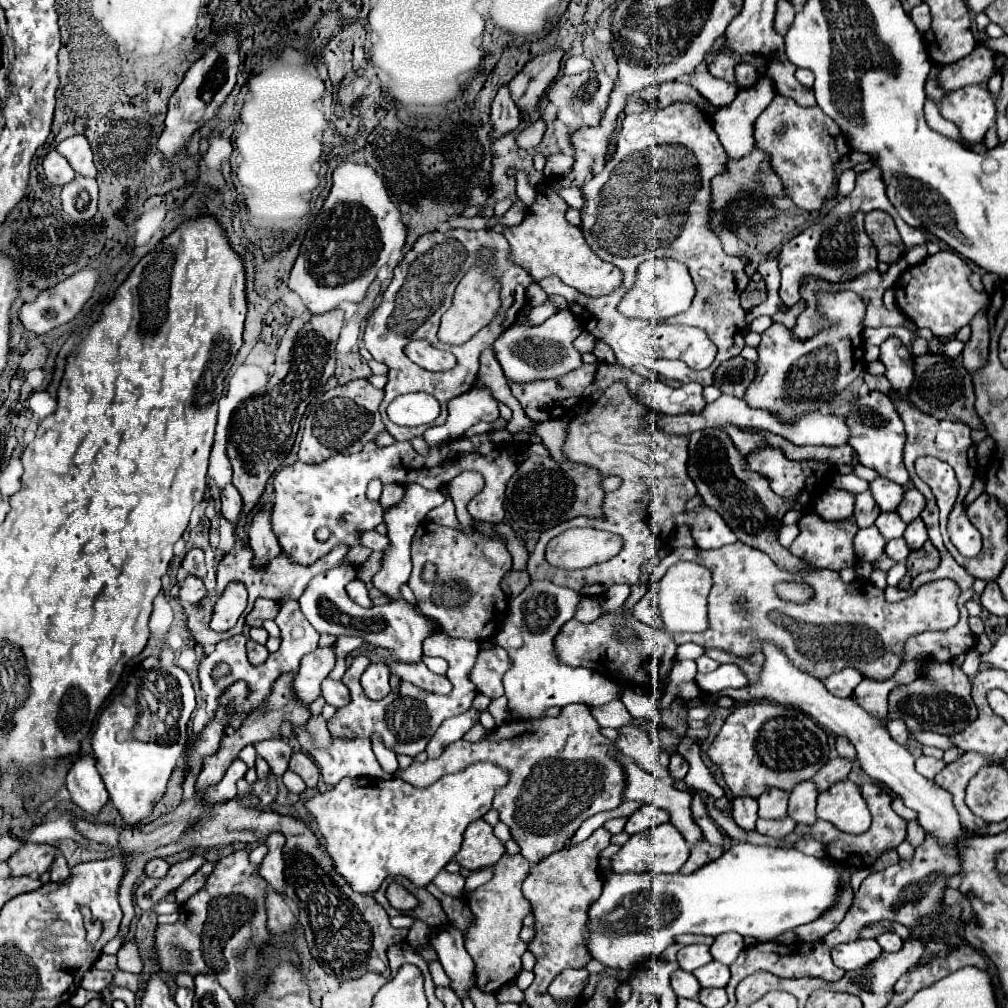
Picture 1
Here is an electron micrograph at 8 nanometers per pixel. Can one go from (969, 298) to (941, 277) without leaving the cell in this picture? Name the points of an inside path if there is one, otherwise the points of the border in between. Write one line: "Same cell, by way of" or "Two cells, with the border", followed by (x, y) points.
Same cell, by way of (946, 282)

